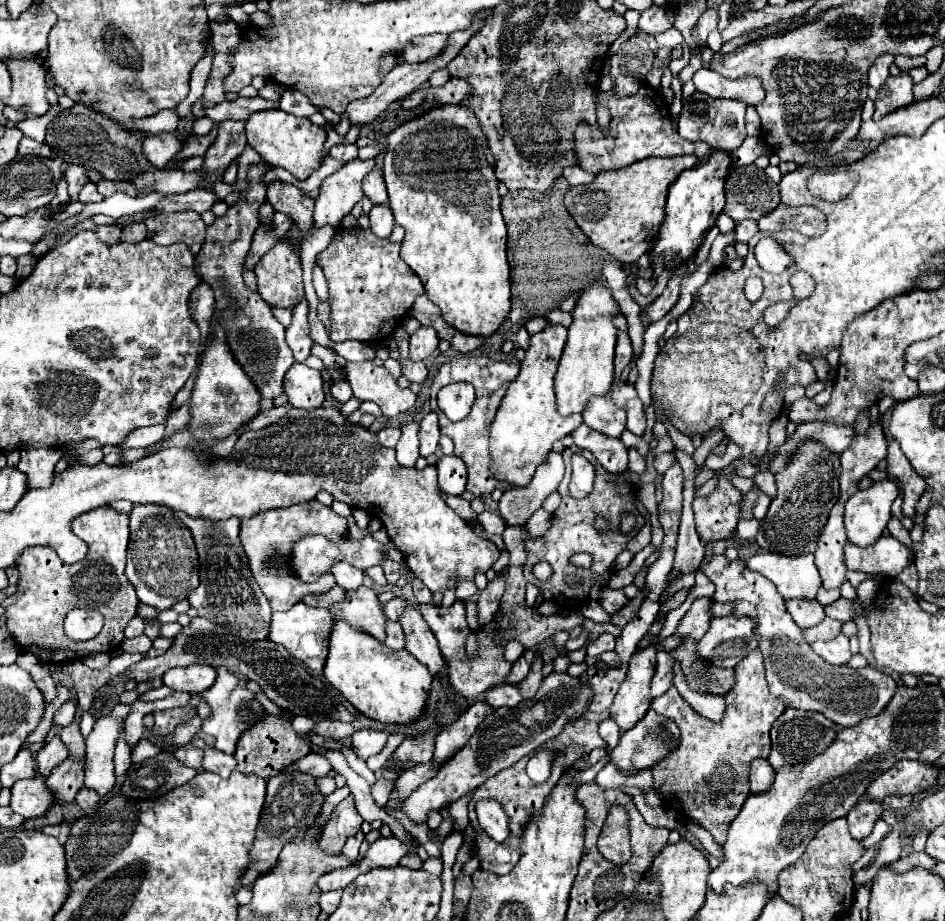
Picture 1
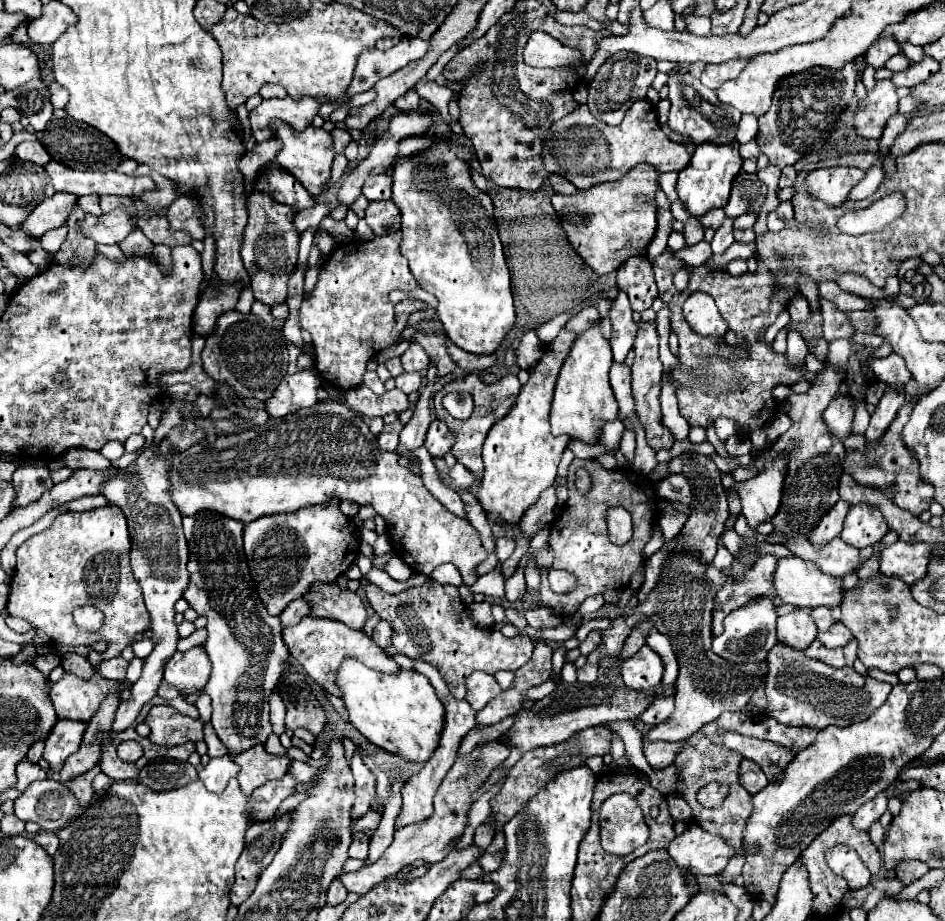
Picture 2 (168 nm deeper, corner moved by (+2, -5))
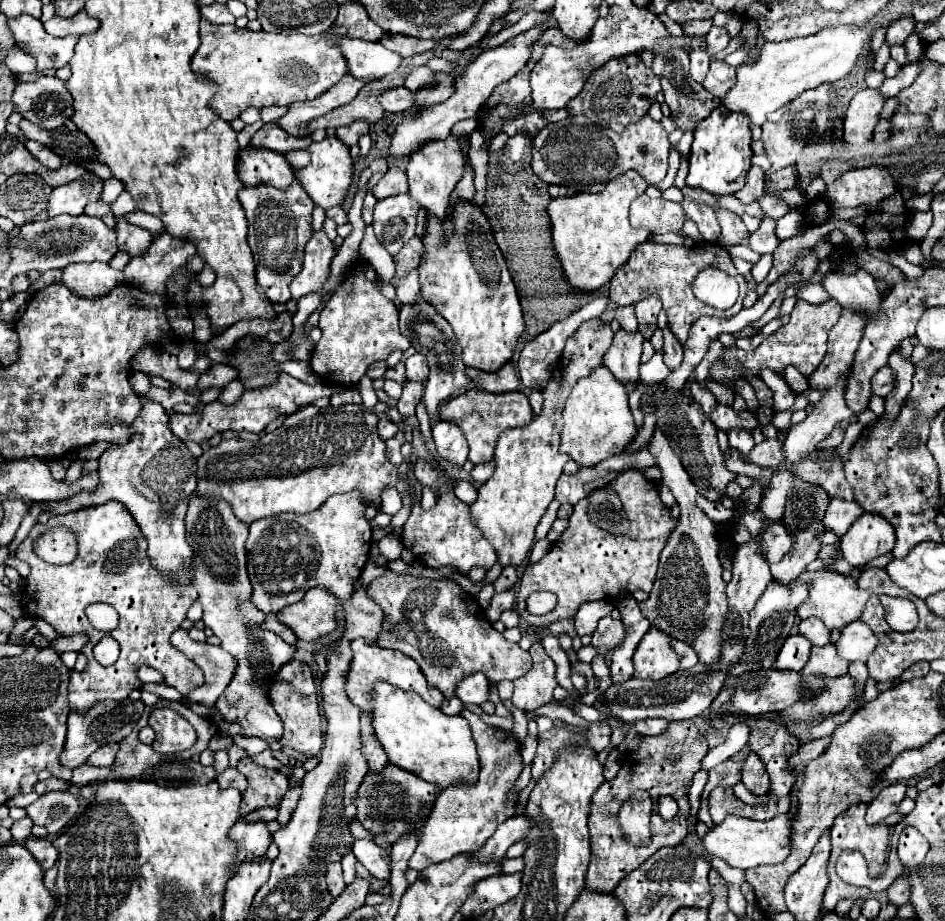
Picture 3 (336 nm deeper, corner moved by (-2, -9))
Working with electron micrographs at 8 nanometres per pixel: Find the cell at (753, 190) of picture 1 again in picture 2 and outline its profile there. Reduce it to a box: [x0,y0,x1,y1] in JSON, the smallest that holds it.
[724,171,766,217]

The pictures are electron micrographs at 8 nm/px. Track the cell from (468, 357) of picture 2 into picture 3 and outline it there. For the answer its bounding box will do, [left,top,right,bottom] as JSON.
[466,363,520,393]

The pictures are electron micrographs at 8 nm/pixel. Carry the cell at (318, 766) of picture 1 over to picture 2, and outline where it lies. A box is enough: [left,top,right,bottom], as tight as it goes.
[250,773,298,823]

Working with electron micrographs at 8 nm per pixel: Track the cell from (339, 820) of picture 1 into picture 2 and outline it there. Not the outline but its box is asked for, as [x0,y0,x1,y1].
[352,755,376,823]

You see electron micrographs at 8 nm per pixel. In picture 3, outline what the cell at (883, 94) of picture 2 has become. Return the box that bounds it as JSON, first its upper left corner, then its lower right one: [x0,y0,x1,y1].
[844,89,884,145]

